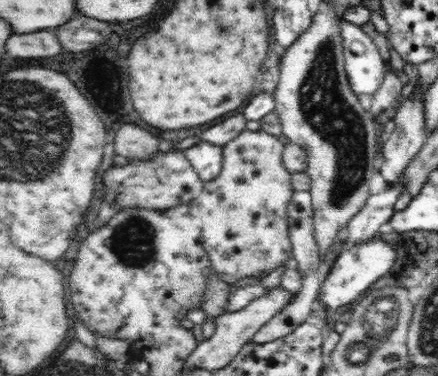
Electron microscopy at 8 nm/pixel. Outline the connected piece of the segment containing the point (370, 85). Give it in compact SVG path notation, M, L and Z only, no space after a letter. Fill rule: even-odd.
M344 19L340 24L340 35L345 70L353 92L357 95L374 94L384 80L386 60L360 25Z

